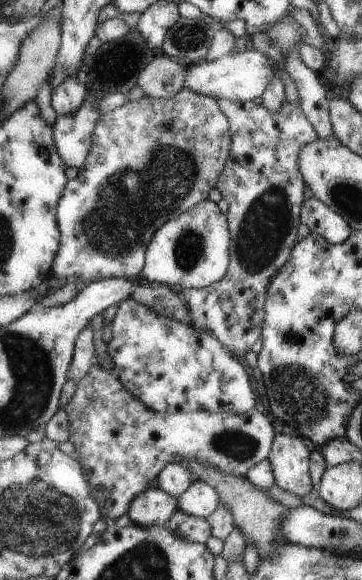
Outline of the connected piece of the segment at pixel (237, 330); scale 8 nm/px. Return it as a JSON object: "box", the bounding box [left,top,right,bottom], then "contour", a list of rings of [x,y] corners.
{"box":[179,99,318,357],"contour":[[[227,99],[218,100],[219,109],[223,111],[223,114],[227,117],[229,123],[229,133],[231,133],[231,146],[229,149],[229,156],[227,157],[223,172],[220,174],[219,180],[217,181],[216,187],[221,191],[222,197],[229,204],[229,212],[226,214],[228,218],[229,233],[231,233],[231,246],[229,249],[229,267],[224,277],[217,281],[213,285],[205,288],[183,288],[179,290],[179,297],[181,301],[185,301],[185,305],[189,307],[189,311],[193,313],[193,319],[191,319],[190,325],[193,325],[195,329],[201,329],[201,331],[207,331],[207,333],[213,333],[213,337],[217,337],[221,341],[221,345],[227,347],[231,352],[235,353],[235,357],[243,357],[243,353],[250,351],[259,341],[262,339],[262,328],[264,321],[264,304],[266,301],[266,294],[270,282],[273,277],[279,272],[279,269],[285,265],[291,256],[291,251],[296,245],[298,227],[300,225],[300,210],[303,204],[304,193],[305,193],[305,177],[301,175],[301,169],[299,169],[299,155],[301,151],[305,149],[305,145],[313,143],[315,139],[318,139],[318,134],[315,132],[313,125],[309,122],[309,119],[305,117],[303,109],[298,106],[292,105],[286,99],[281,103],[281,109],[277,111],[269,111],[265,105],[255,105],[253,101],[230,101]]]}

